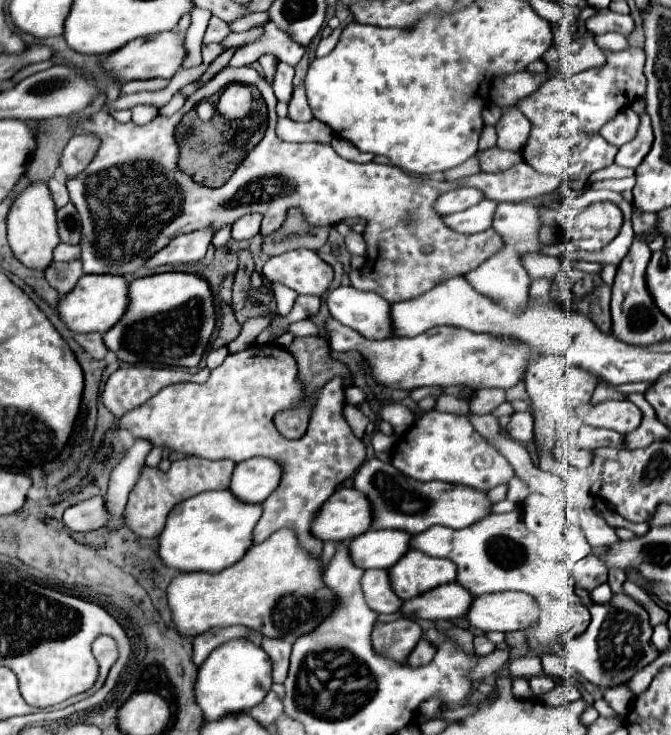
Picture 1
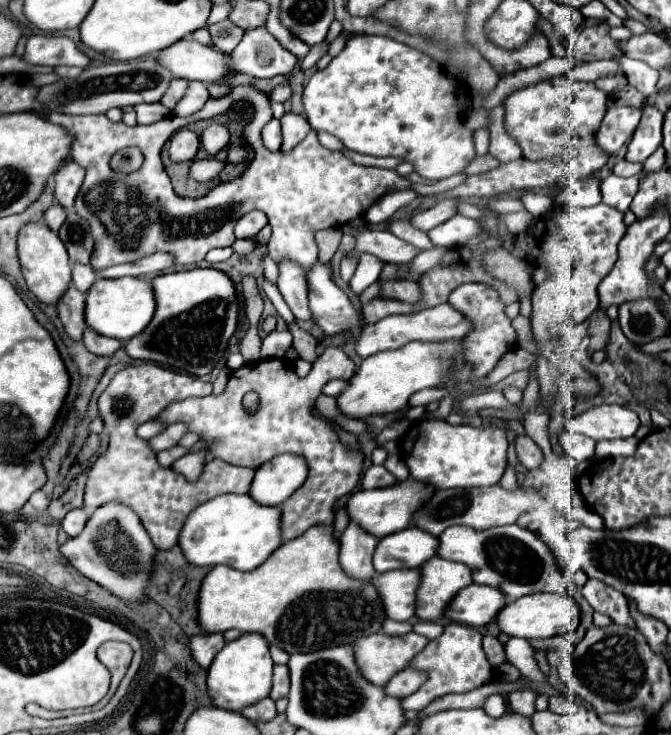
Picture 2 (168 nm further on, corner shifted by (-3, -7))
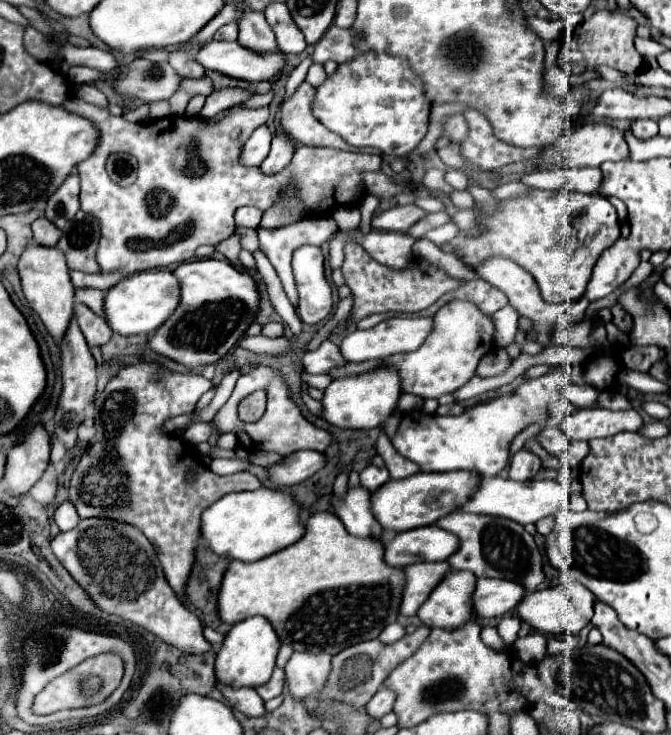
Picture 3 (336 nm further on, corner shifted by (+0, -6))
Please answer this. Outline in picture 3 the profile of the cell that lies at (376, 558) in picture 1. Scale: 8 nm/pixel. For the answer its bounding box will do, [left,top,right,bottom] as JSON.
[385,527,459,567]

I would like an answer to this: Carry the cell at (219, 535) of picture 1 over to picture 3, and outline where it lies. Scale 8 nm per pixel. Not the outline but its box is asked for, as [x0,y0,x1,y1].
[201,487,305,563]

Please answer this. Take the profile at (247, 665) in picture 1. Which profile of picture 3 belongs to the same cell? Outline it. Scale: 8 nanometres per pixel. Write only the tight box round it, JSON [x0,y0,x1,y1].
[215,617,281,687]

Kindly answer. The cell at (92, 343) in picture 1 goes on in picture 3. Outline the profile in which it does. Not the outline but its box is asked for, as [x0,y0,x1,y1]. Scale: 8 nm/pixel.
[75,303,111,347]

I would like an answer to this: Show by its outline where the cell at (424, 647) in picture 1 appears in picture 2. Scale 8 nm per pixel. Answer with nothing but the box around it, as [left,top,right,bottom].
[386,668,426,698]

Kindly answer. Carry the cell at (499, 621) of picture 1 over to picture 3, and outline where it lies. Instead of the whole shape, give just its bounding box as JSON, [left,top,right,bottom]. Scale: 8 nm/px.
[517,583,597,633]

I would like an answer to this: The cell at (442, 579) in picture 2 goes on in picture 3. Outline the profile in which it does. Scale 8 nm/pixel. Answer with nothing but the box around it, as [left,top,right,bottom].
[417,571,477,629]

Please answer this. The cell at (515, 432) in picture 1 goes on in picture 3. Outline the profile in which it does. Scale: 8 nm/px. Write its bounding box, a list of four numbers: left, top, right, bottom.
[509,449,541,481]

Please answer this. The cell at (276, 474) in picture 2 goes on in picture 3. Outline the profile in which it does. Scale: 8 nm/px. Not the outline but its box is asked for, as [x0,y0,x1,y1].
[269,451,327,487]

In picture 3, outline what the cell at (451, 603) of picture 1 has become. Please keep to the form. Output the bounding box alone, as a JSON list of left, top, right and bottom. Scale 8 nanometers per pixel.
[473,579,525,617]

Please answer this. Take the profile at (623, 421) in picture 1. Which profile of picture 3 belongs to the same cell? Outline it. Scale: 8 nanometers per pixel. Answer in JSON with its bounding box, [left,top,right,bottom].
[559,409,643,441]

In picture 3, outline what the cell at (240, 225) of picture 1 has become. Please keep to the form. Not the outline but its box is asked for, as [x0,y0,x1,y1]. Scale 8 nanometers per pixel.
[235,207,263,229]

